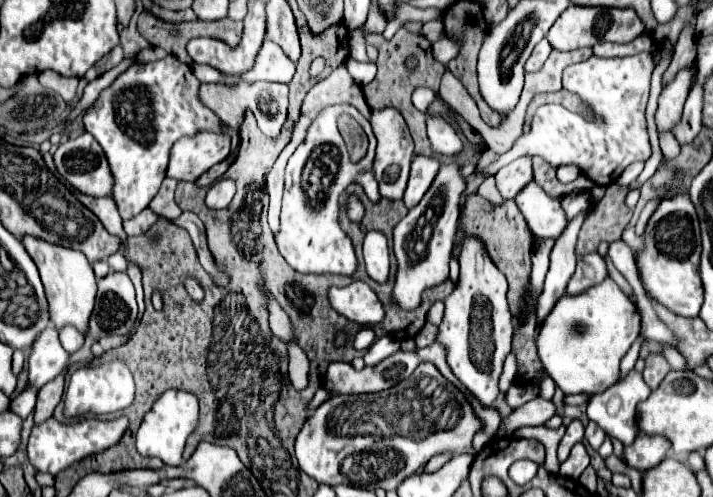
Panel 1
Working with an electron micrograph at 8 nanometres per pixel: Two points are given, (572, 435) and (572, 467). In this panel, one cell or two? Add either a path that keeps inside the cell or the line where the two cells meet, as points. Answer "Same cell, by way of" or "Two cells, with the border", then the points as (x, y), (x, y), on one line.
Two cells, with the border (561, 463), (563, 463), (569, 457), (571, 448), (576, 443), (582, 442)

